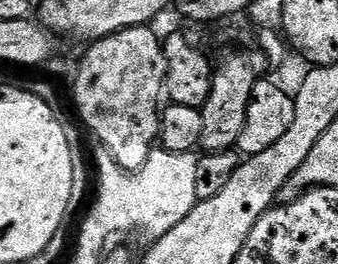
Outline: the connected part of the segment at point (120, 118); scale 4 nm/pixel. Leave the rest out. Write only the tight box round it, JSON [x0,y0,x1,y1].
[74,25,166,171]

